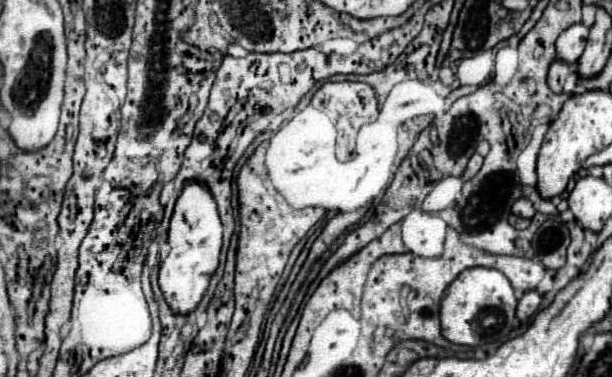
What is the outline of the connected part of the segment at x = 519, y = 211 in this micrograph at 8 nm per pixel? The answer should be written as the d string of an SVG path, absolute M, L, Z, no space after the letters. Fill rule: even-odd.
M522 197L522 199L516 199L516 201L514 201L512 213L514 213L514 215L518 215L518 217L532 219L532 215L534 215L534 207L532 207L532 203L530 203L526 197Z

